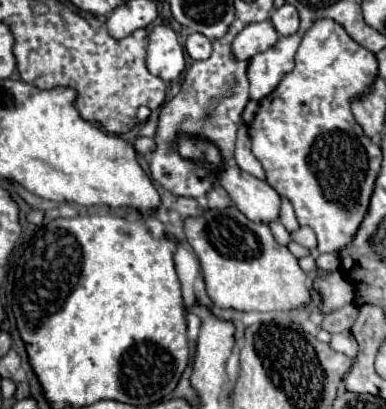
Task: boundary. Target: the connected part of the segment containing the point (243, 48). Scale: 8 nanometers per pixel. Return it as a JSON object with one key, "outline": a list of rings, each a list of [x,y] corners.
{"outline":[[[263,20],[263,22],[255,22],[245,26],[237,38],[233,40],[233,52],[237,56],[237,60],[247,60],[267,48],[271,48],[271,44],[275,44],[279,40],[279,34],[275,32],[275,26],[271,24],[271,20]]]}

